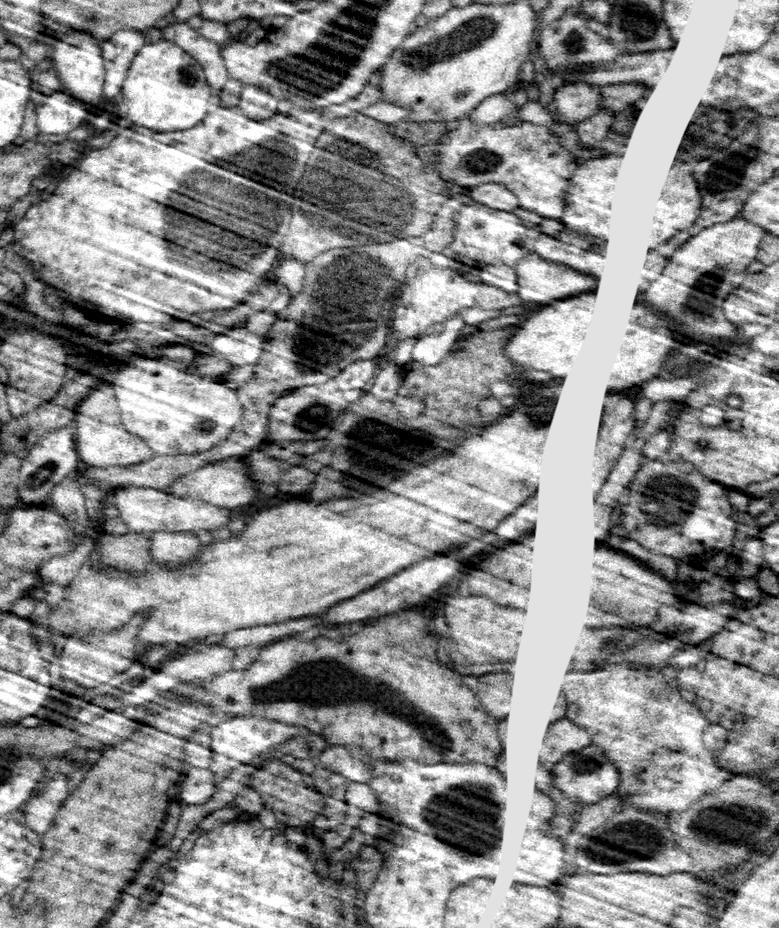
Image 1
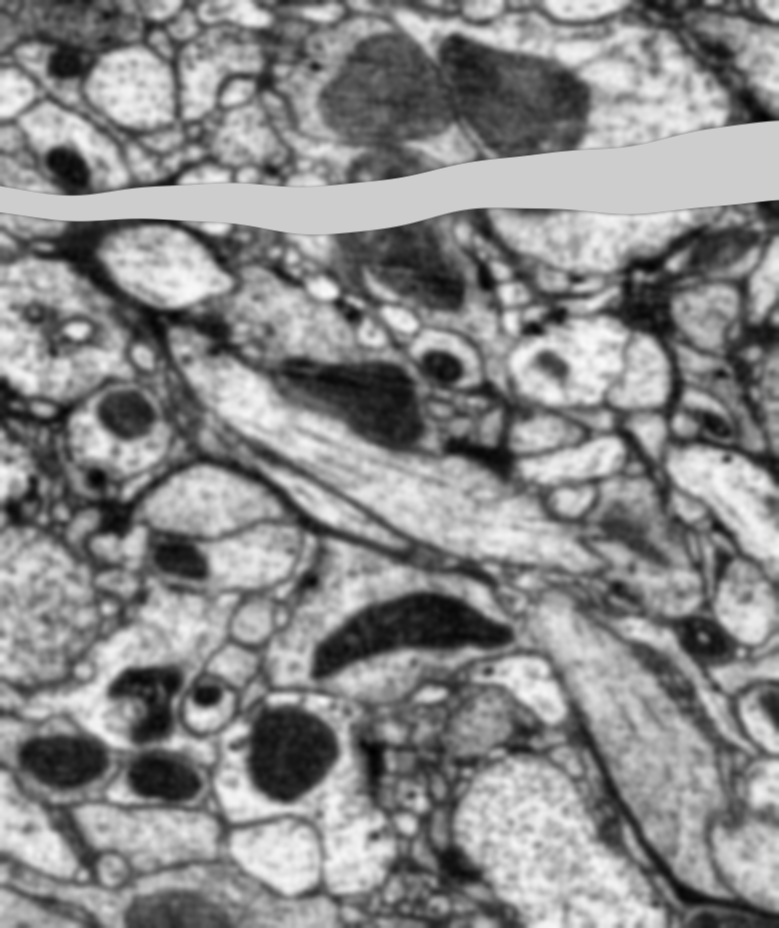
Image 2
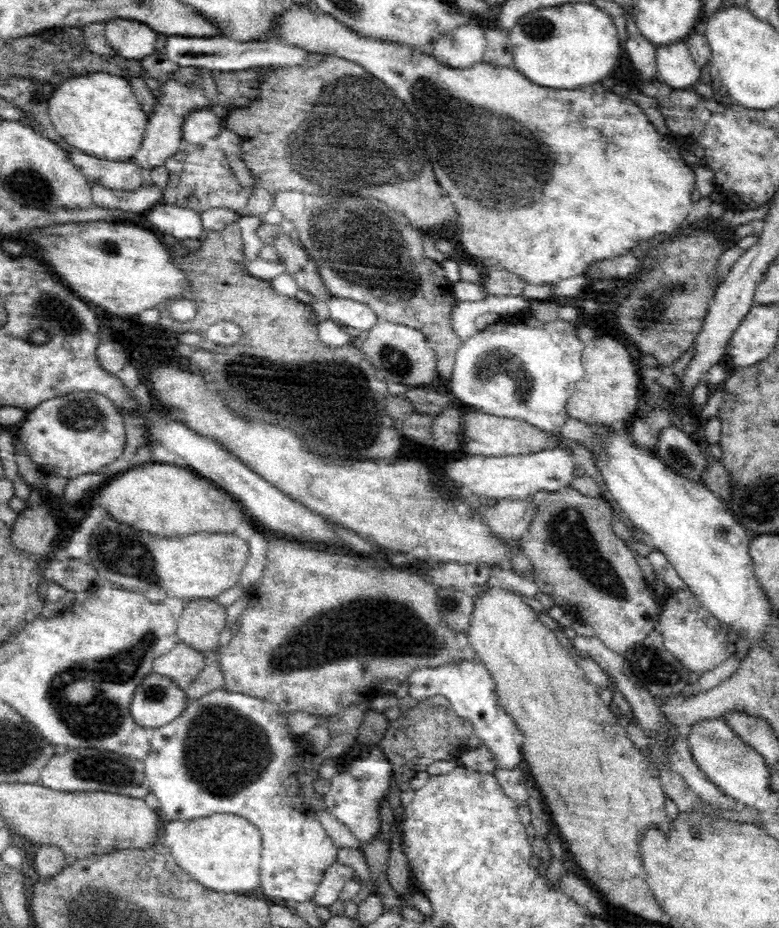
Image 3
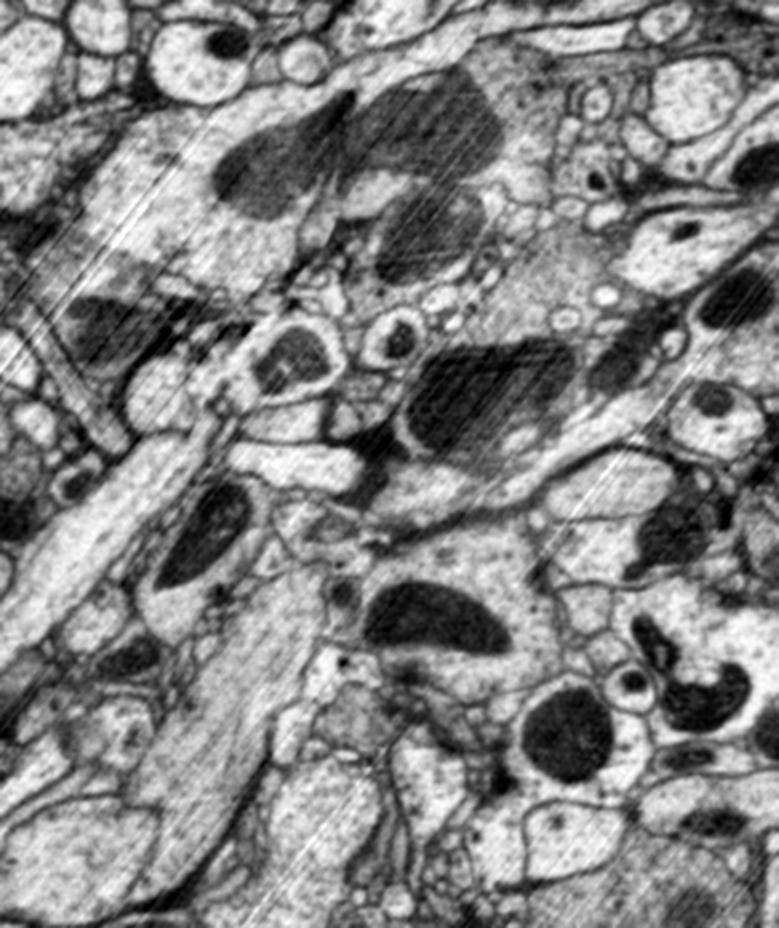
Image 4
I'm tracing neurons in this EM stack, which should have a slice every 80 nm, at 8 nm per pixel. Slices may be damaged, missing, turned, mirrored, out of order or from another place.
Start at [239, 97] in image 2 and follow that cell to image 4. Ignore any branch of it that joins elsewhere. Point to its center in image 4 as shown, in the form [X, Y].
[597, 103]

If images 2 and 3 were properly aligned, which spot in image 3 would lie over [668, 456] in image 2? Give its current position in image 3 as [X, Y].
[622, 475]

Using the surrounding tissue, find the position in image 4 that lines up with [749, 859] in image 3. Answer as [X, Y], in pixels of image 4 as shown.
[41, 844]

